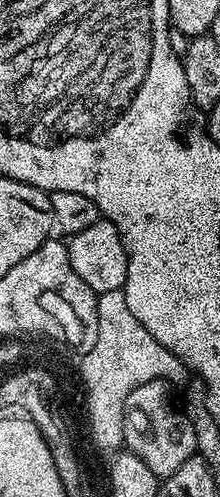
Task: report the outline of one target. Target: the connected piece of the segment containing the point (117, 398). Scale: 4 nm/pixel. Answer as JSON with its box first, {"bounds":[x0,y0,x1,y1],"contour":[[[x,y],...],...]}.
{"bounds":[86,289,192,447],"contour":[[[125,289],[98,295],[98,303],[100,309],[97,311],[96,317],[102,318],[102,331],[99,331],[99,345],[86,360],[86,381],[90,387],[91,418],[94,418],[95,438],[98,439],[101,446],[109,447],[114,446],[114,414],[118,414],[118,410],[124,410],[128,396],[133,390],[140,388],[140,384],[144,384],[152,378],[160,378],[163,382],[169,382],[175,387],[182,388],[191,381],[192,374],[176,355],[168,352],[168,348],[164,348],[164,344],[160,344],[160,340],[153,338],[152,332],[148,332],[148,328],[144,328],[144,324],[140,324],[140,320],[136,320],[136,316],[132,316],[132,312],[128,309]]]}

